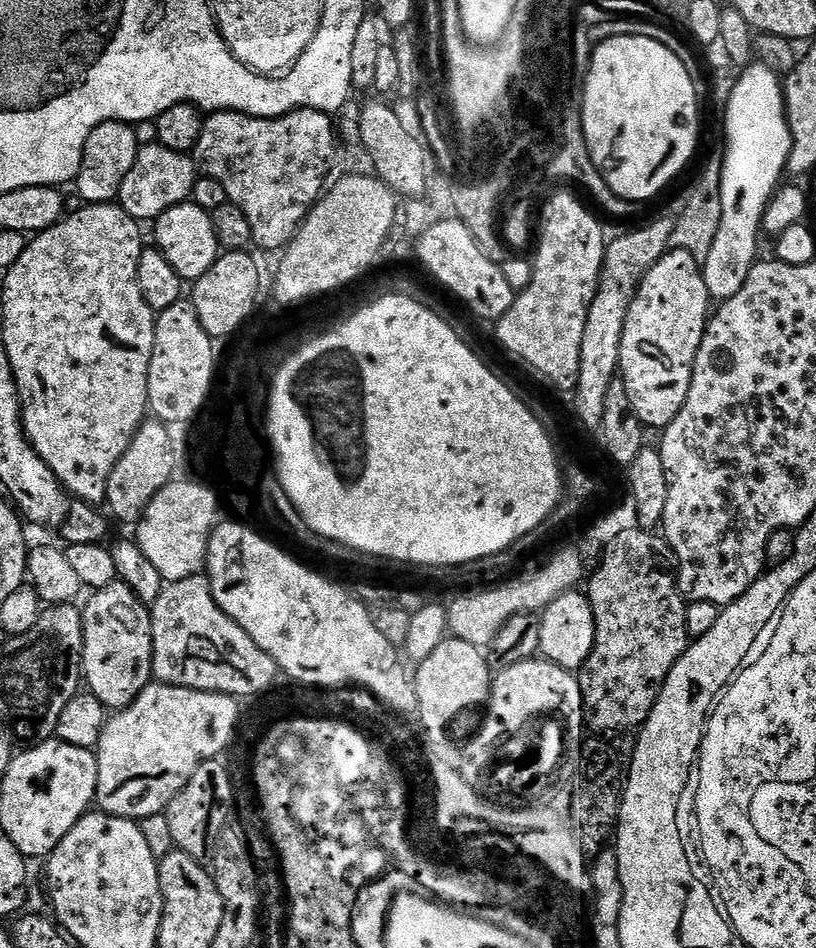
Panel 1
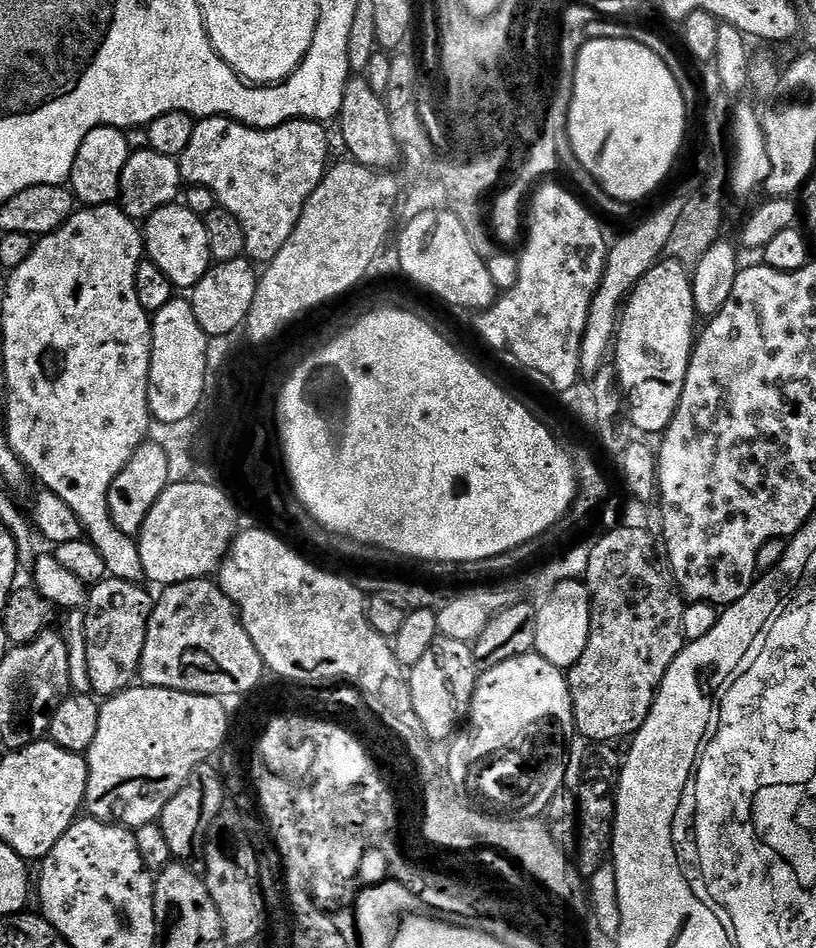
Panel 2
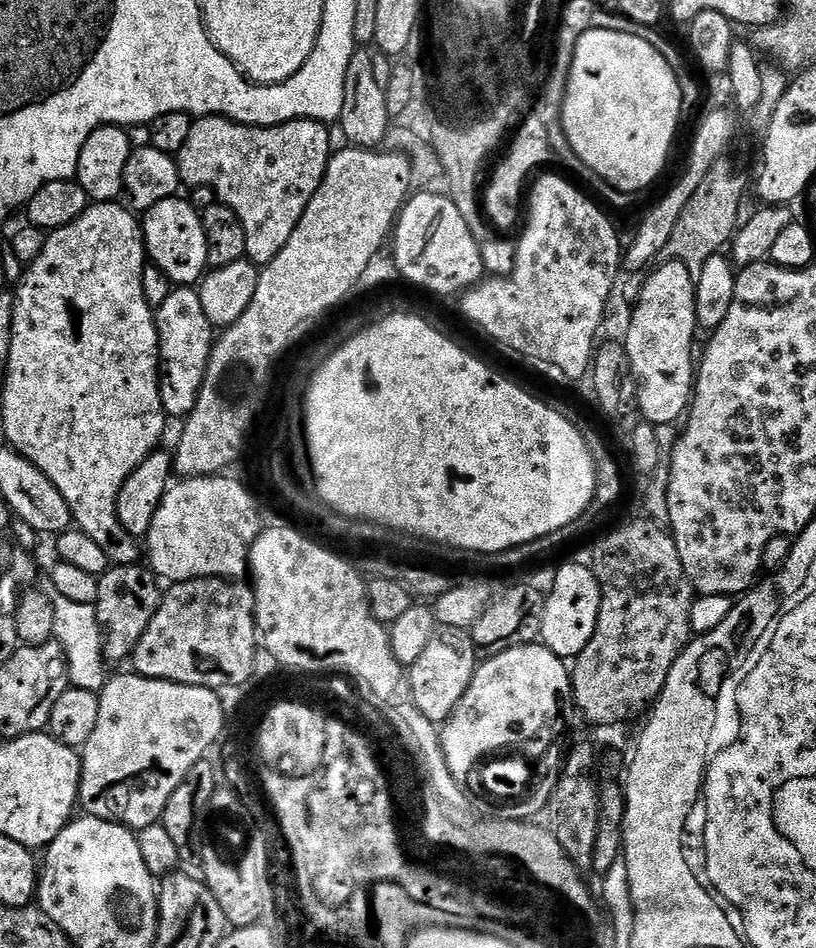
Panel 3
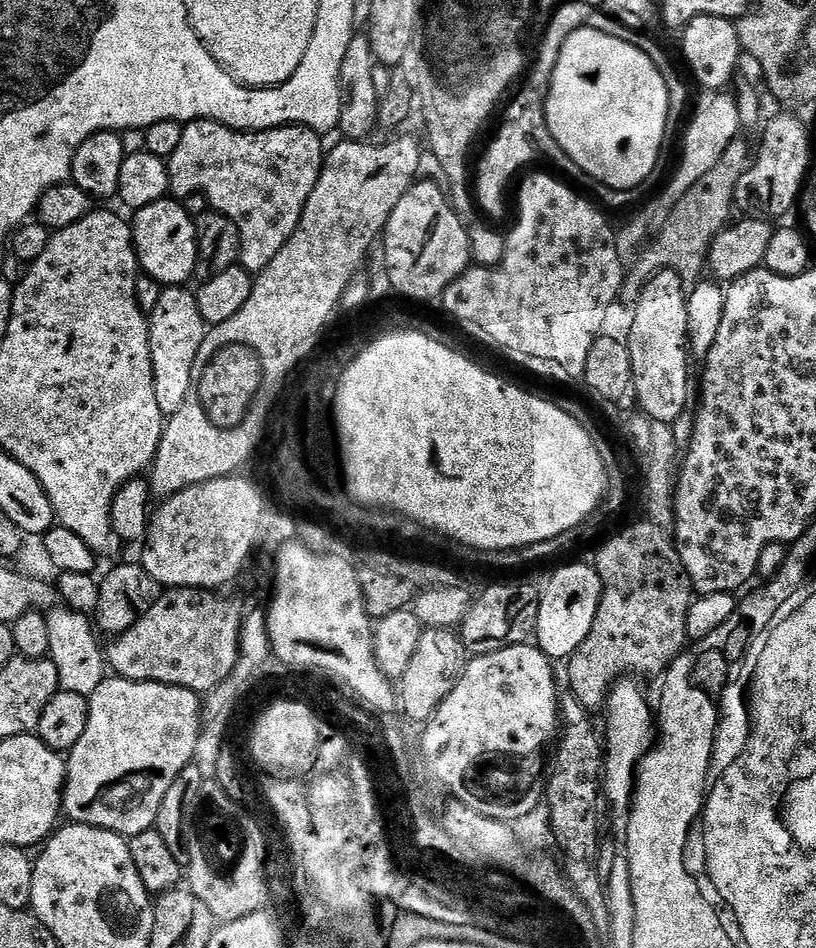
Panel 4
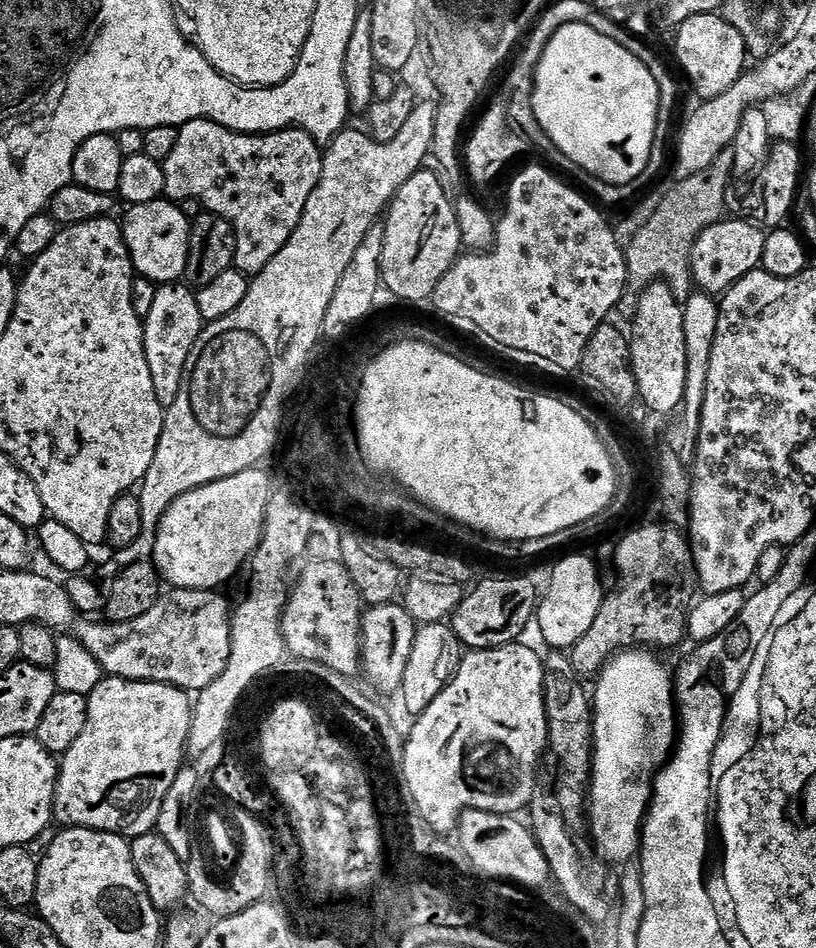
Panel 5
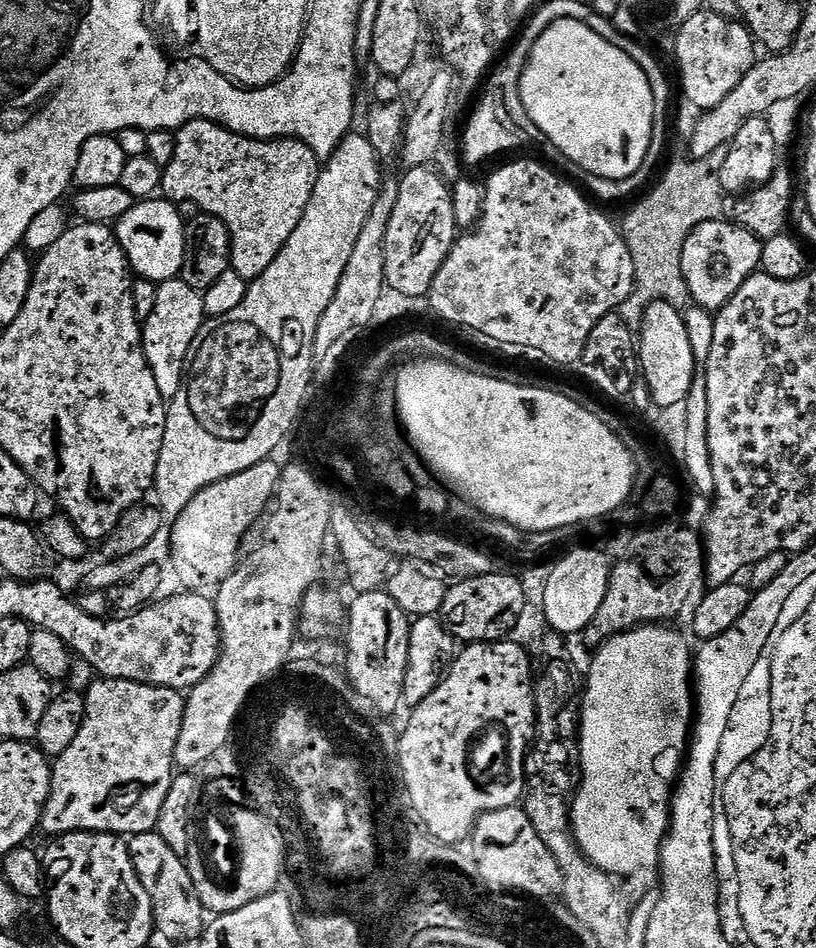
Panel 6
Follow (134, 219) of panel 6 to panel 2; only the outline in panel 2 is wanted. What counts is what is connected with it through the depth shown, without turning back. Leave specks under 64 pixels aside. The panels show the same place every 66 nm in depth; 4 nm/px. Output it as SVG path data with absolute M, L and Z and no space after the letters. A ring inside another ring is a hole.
M173 202L150 214L143 225L142 235L147 259L152 259L157 270L176 288L195 288L213 263L204 221L183 203Z

